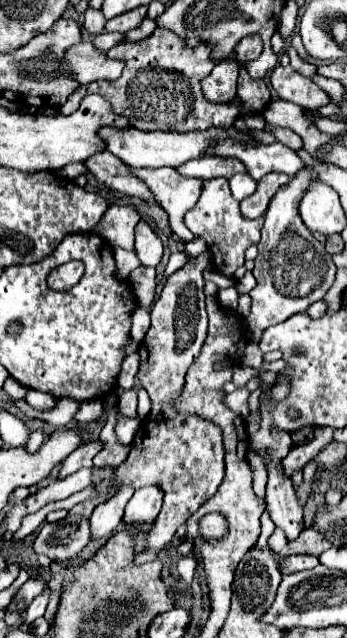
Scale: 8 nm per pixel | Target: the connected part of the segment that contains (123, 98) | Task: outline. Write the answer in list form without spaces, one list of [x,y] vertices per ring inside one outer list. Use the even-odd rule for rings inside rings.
[[[156,29],[150,37],[130,43],[122,41],[108,51],[112,59],[122,59],[126,63],[124,73],[118,81],[92,81],[88,85],[80,85],[70,97],[68,103],[60,107],[62,115],[70,115],[80,107],[80,101],[86,95],[98,93],[106,97],[114,109],[114,113],[126,117],[132,127],[140,131],[206,131],[212,127],[228,129],[238,117],[246,117],[252,113],[262,113],[271,95],[263,79],[253,79],[249,76],[244,65],[254,61],[262,53],[262,39],[258,35],[248,35],[234,47],[234,61],[239,65],[239,78],[237,82],[238,105],[232,103],[210,103],[202,95],[200,81],[210,75],[216,61],[211,58],[212,44],[198,43],[196,47],[188,47],[184,39],[176,37],[174,33],[166,33],[166,29]],[[176,41],[178,51],[176,51]],[[168,89],[168,91],[166,91]]]

